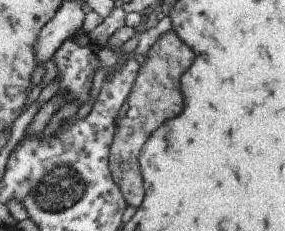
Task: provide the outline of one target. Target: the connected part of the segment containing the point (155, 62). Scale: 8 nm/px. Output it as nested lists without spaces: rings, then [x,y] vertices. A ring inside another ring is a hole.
[[[173,29],[161,34],[146,51],[144,61],[138,66],[129,94],[125,97],[115,121],[115,134],[108,156],[108,167],[112,181],[117,185],[123,200],[137,208],[143,198],[141,176],[137,157],[147,136],[165,120],[181,112],[181,94],[177,88],[177,78],[185,72],[193,60],[189,48],[179,40]]]

